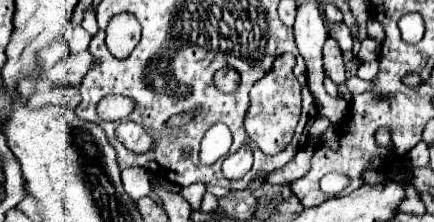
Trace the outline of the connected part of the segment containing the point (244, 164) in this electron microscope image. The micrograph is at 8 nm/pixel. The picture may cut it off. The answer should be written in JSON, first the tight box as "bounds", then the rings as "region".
{"bounds":[222,143,253,179],"region":[[[249,143],[241,145],[241,149],[236,153],[230,155],[222,163],[222,171],[224,176],[231,179],[239,179],[241,175],[248,172],[253,164],[253,151],[249,147]]]}

